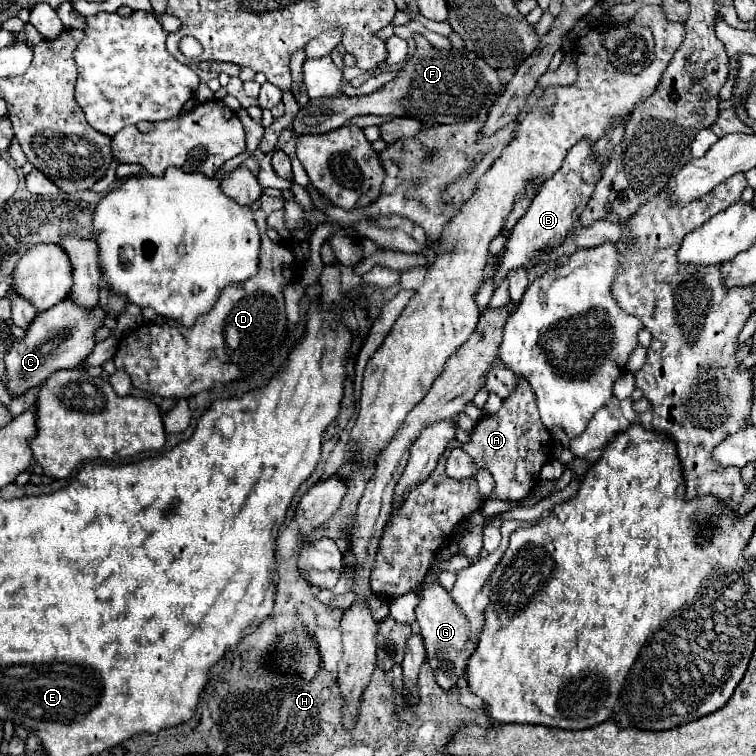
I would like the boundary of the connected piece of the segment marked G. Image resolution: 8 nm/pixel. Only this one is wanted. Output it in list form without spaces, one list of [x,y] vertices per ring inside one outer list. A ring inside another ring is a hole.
[[[423,579],[415,589],[411,589],[419,595],[419,605],[415,609],[417,613],[417,623],[421,637],[425,639],[425,649],[427,649],[427,659],[429,665],[435,671],[437,683],[443,689],[451,689],[457,685],[459,677],[465,673],[469,653],[465,653],[465,643],[467,643],[467,621],[461,609],[453,603],[451,595],[435,581]]]

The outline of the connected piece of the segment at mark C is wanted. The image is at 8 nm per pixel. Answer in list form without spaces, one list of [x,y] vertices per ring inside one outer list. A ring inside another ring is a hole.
[[[69,299],[39,313],[33,319],[33,323],[29,325],[25,337],[21,341],[13,343],[13,347],[5,355],[5,367],[7,367],[5,383],[11,391],[11,395],[23,395],[27,389],[41,385],[51,373],[55,373],[59,369],[71,369],[71,367],[81,365],[83,359],[91,353],[91,349],[95,345],[93,333],[103,323],[105,315],[107,313],[103,313],[101,307],[97,307],[93,311],[83,311],[81,307],[73,305],[73,301],[69,301]],[[53,339],[57,339],[57,343],[51,349],[49,343]]]

